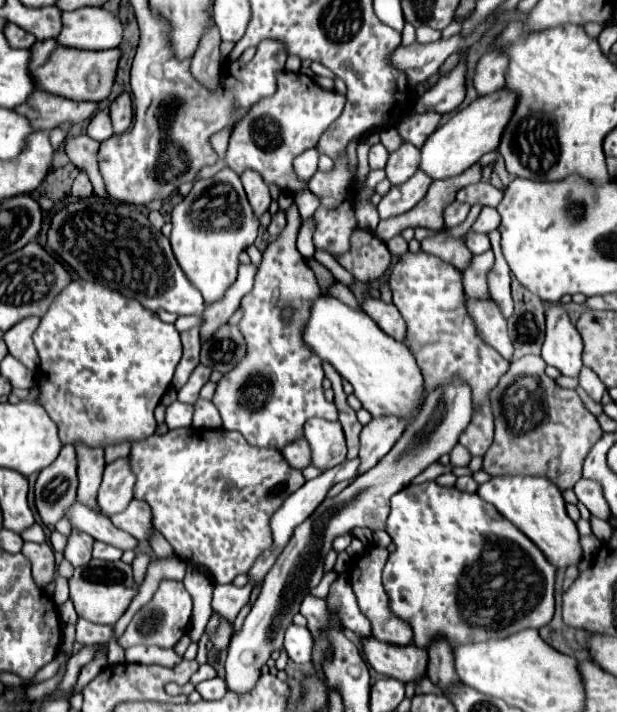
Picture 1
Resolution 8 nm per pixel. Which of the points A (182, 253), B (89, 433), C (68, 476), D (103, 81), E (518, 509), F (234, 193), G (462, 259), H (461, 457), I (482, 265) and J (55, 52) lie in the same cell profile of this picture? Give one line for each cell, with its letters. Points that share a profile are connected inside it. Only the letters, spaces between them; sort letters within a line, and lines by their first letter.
A F
B
C
D J
E
G
H
I

